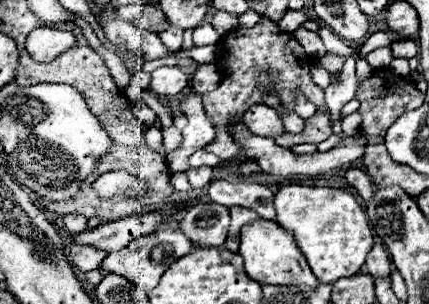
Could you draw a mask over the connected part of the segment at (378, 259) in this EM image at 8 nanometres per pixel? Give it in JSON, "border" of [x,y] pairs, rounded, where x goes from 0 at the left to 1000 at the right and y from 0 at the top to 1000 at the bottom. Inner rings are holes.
{"border":[[[874,799],[855,839],[855,859],[851,859],[851,891],[860,905],[907,905],[911,898],[911,852],[897,826],[897,813],[888,799]]]}

